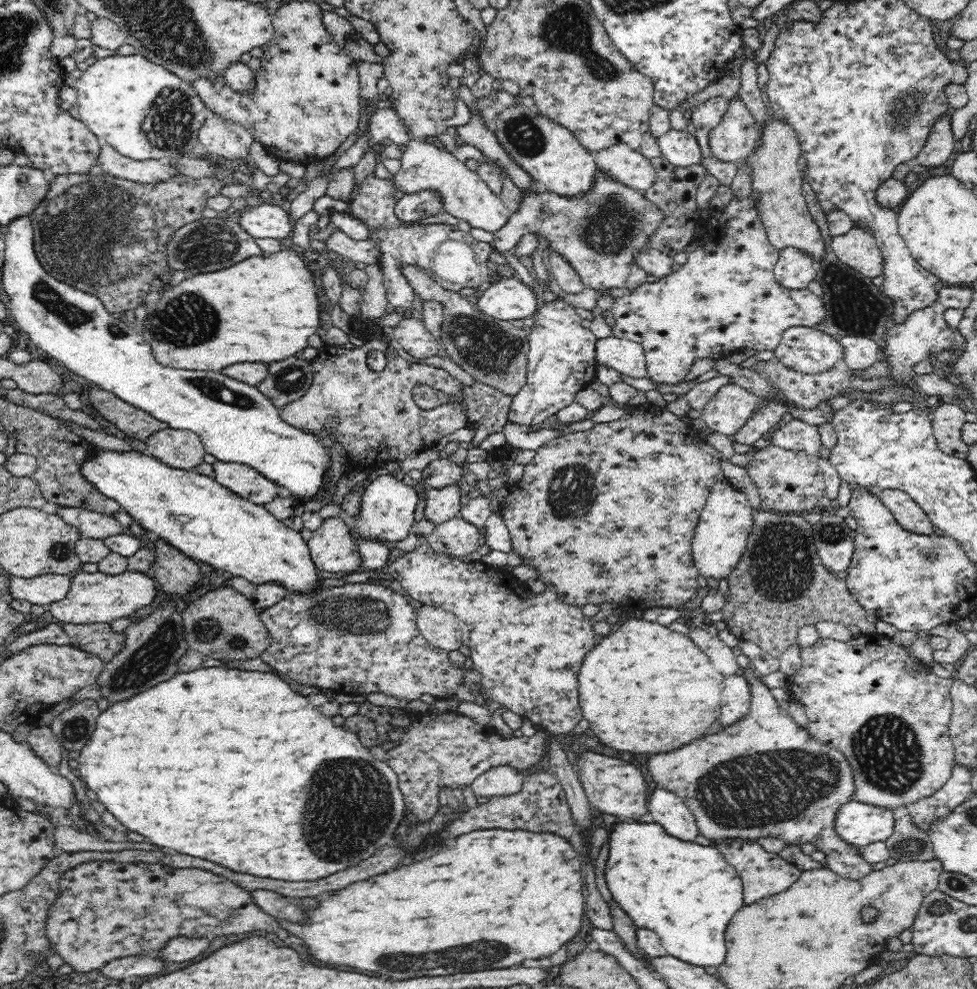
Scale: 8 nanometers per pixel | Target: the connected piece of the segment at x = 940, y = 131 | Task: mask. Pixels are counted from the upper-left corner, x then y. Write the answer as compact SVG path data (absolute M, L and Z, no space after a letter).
M952 109L950 112L944 112L930 127L922 150L915 156L922 166L941 166L958 146L958 141L954 139L954 131L952 131L953 112Z

